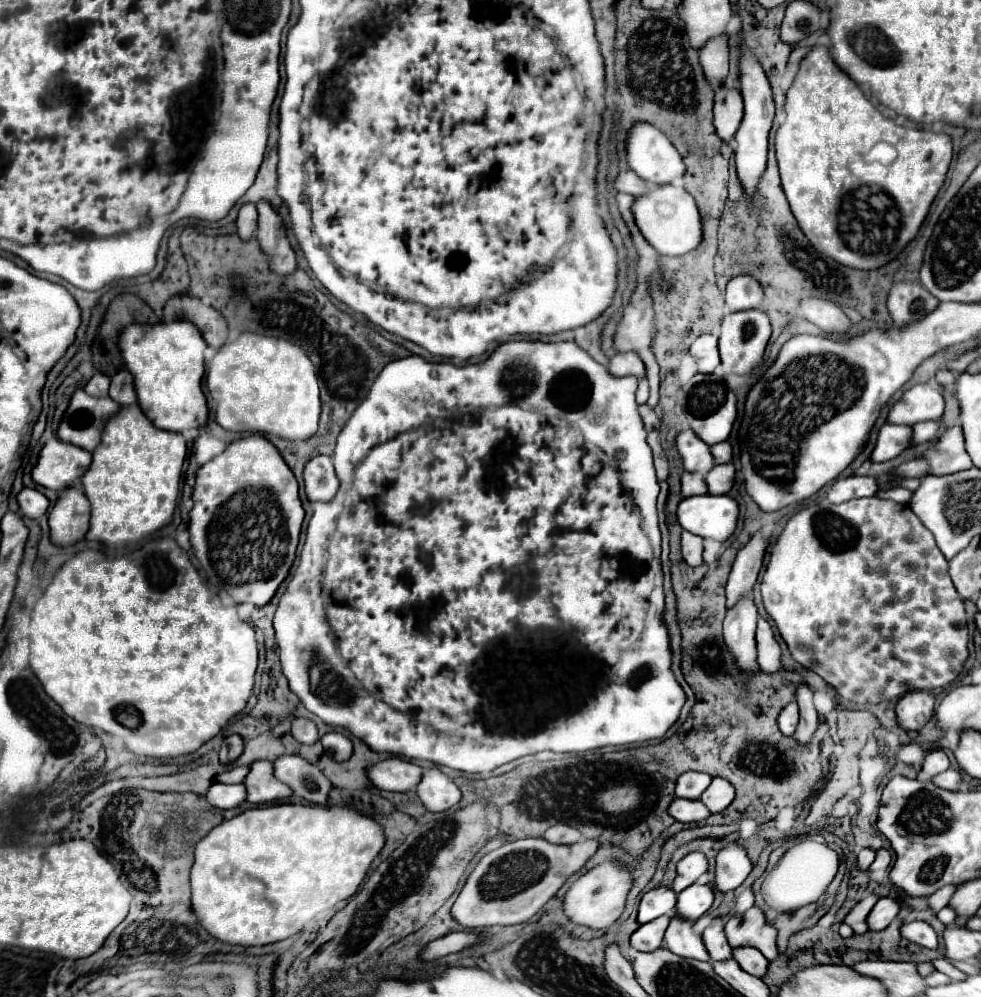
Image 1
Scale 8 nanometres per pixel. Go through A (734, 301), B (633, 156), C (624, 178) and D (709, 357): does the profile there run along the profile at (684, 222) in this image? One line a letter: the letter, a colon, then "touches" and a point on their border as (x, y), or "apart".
A: apart
B: touches (666, 182)
C: touches (644, 193)
D: apart

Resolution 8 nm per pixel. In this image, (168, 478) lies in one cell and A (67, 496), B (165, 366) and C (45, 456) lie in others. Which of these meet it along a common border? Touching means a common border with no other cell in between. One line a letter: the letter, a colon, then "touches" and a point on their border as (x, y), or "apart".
A: touches (89, 507)
B: touches (154, 424)
C: touches (87, 468)

